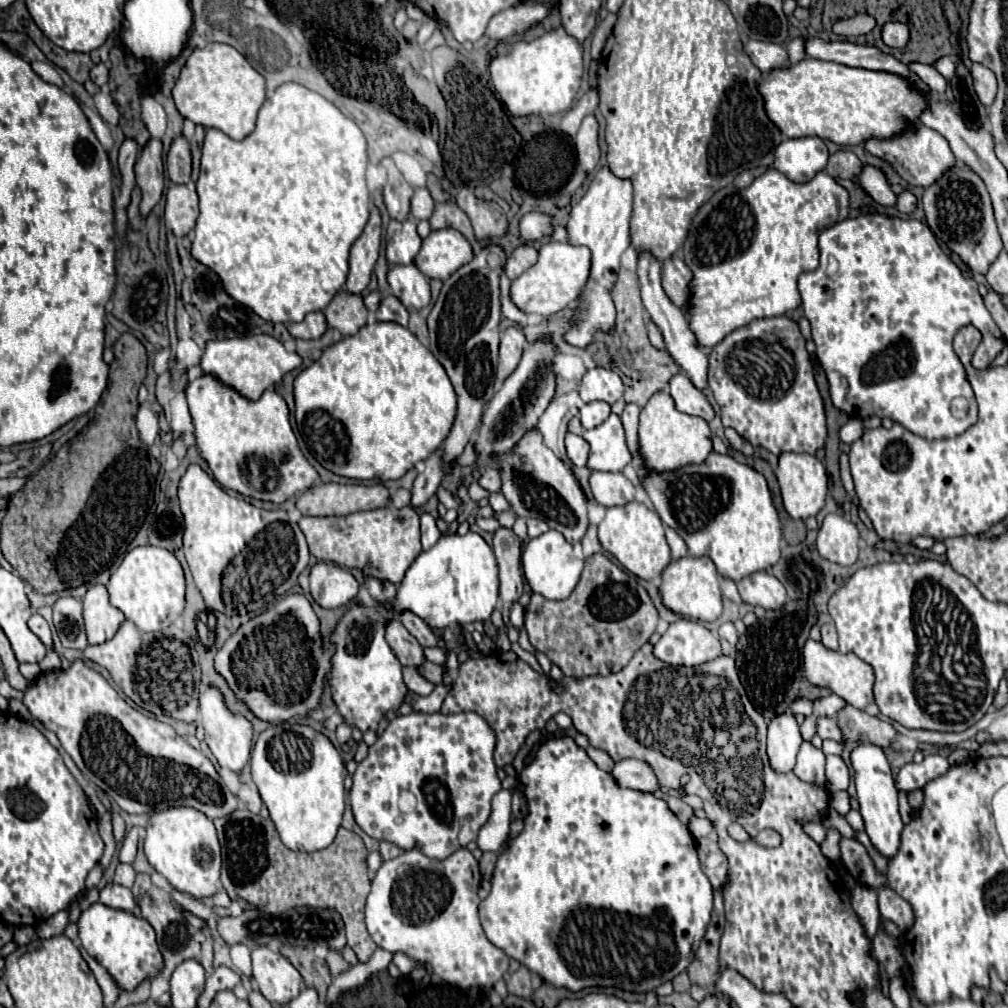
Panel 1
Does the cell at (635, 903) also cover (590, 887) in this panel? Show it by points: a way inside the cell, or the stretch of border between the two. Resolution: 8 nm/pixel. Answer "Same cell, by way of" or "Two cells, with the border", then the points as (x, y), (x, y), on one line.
Same cell, by way of (611, 897)

